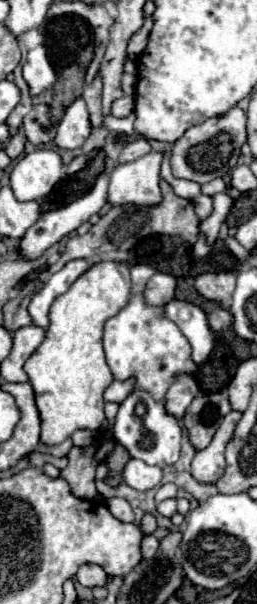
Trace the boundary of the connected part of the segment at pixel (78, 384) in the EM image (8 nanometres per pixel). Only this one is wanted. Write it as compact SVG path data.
M96 262L50 308L46 340L24 364L34 388L36 408L42 420L42 444L62 444L78 428L100 430L104 422L104 390L112 384L112 372L104 360L102 326L128 304L132 292L130 270L118 262Z

